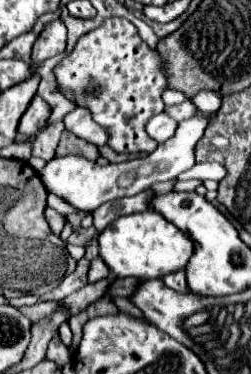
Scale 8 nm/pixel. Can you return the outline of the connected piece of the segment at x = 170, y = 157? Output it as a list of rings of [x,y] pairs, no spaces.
[[[204,90],[204,92],[198,92],[196,96],[192,96],[192,104],[196,106],[196,116],[182,120],[176,128],[176,134],[170,140],[162,142],[152,154],[130,160],[130,162],[108,164],[108,166],[98,166],[96,162],[86,160],[84,156],[62,156],[62,158],[56,156],[40,170],[40,180],[44,180],[44,186],[48,188],[48,192],[64,198],[76,210],[84,210],[84,212],[94,212],[102,204],[124,198],[124,196],[134,196],[134,194],[150,188],[156,182],[174,180],[180,172],[194,166],[194,162],[196,162],[194,146],[204,134],[204,128],[208,124],[206,118],[212,116],[212,112],[220,110],[222,96],[216,90]]]

